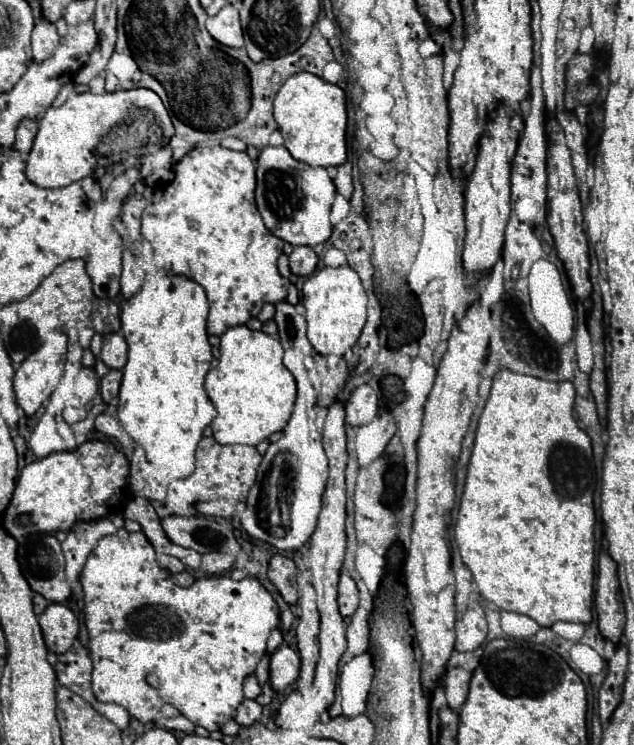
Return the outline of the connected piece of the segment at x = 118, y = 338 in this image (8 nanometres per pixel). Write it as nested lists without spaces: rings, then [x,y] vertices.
[[[120,331],[108,333],[104,337],[104,347],[102,347],[102,361],[110,369],[124,369],[124,363],[128,361],[128,343]]]

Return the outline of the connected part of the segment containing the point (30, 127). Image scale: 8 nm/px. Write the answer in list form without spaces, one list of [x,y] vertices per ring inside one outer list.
[[[22,119],[18,129],[16,129],[16,151],[20,151],[22,155],[26,155],[32,147],[32,139],[36,135],[36,129],[38,129],[38,123],[34,119]]]

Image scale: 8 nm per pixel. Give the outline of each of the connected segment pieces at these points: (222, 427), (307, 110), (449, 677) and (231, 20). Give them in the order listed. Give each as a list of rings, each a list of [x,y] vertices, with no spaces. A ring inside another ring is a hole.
[[[246,325],[240,327],[230,327],[222,337],[220,343],[220,359],[218,365],[210,369],[206,375],[206,393],[212,399],[212,403],[218,409],[216,419],[212,421],[214,429],[214,439],[222,445],[258,445],[260,441],[268,439],[272,433],[282,431],[284,425],[290,419],[292,405],[296,401],[296,381],[292,373],[282,365],[282,345],[278,339],[266,335],[264,331],[254,331],[248,329]]]
[[[306,71],[288,77],[274,95],[274,119],[284,137],[284,147],[296,161],[314,167],[338,167],[346,162],[346,99],[338,85]]]
[[[454,667],[444,673],[444,689],[446,689],[448,707],[452,707],[454,711],[458,711],[462,707],[462,703],[466,701],[470,677],[472,677],[472,673],[466,671],[464,667]]]
[[[234,5],[222,7],[222,11],[214,17],[206,19],[208,33],[222,45],[228,47],[244,47],[244,35],[238,19],[238,9]]]

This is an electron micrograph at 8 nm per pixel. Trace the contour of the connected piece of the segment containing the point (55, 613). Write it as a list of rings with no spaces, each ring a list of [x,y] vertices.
[[[50,603],[38,617],[38,621],[48,649],[56,655],[68,651],[80,631],[78,617],[62,603]]]

